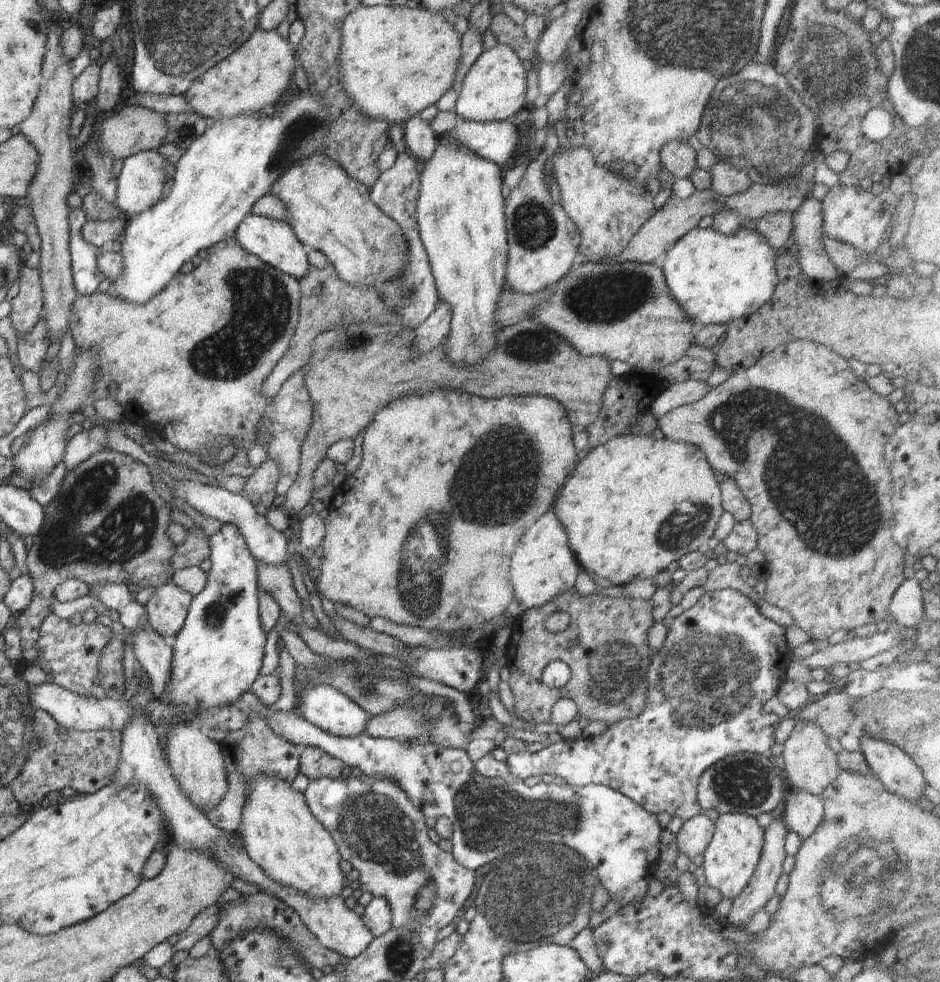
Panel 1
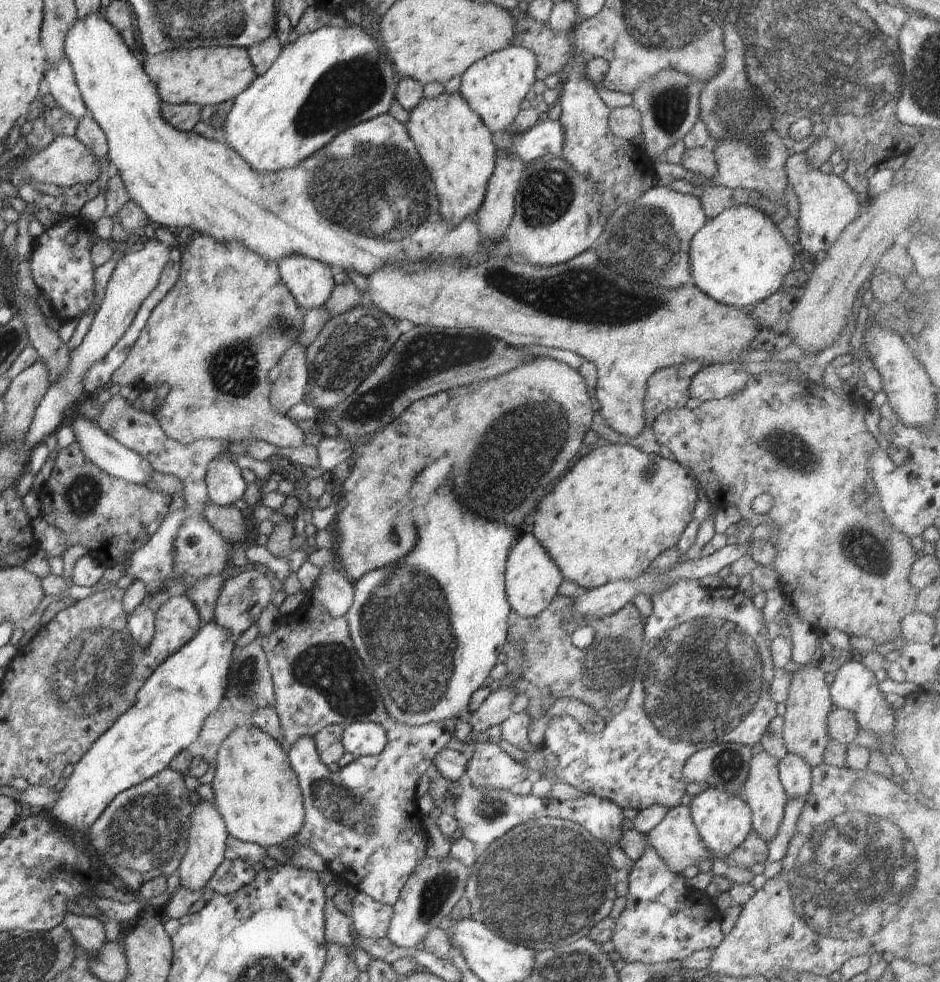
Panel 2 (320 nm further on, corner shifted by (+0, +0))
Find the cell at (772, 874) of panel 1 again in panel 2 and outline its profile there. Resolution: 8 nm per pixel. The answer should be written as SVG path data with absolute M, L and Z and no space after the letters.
M764 750L753 756L750 759L747 779L735 792L751 808L753 830L765 840L766 844L774 838L779 829L784 805L790 798L779 779L777 763L778 761Z

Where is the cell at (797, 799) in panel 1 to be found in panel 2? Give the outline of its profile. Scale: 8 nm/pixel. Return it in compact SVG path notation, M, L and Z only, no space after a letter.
M786 753L777 763L779 779L790 799L807 796L812 784L811 766L796 753Z

